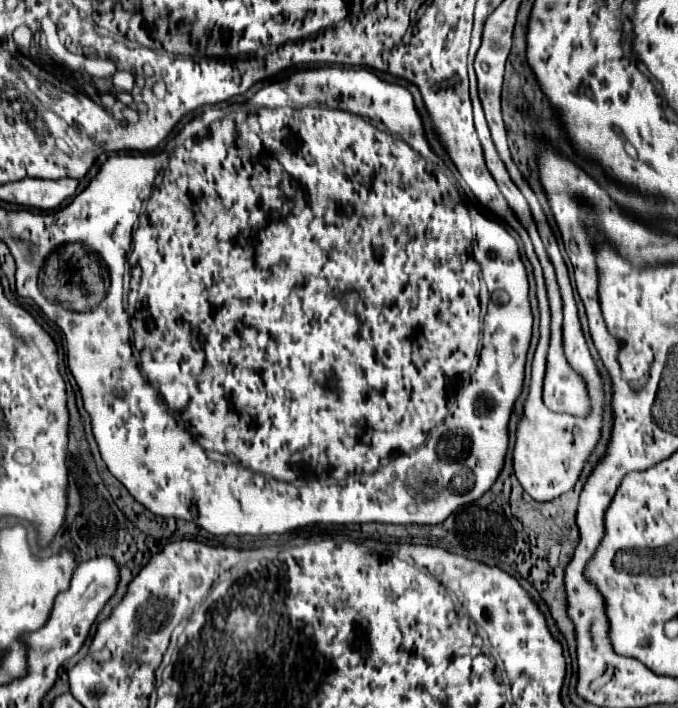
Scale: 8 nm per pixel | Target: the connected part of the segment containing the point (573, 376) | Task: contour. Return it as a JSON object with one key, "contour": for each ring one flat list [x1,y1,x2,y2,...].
{"contour":[[536,247,536,253,538,253,538,259,540,259,542,269,544,269,550,307,552,307,552,339,550,339,548,369,546,369,546,379,544,379,544,403,552,411,568,413,568,415,576,415,576,417,586,417,586,413,590,413,590,395,586,393,586,381,582,381,582,377,572,369,572,365,568,363,568,359,564,355,564,345,562,345,562,297,560,297,560,287,558,287,558,281,556,281,554,265,552,265,544,247]]}

